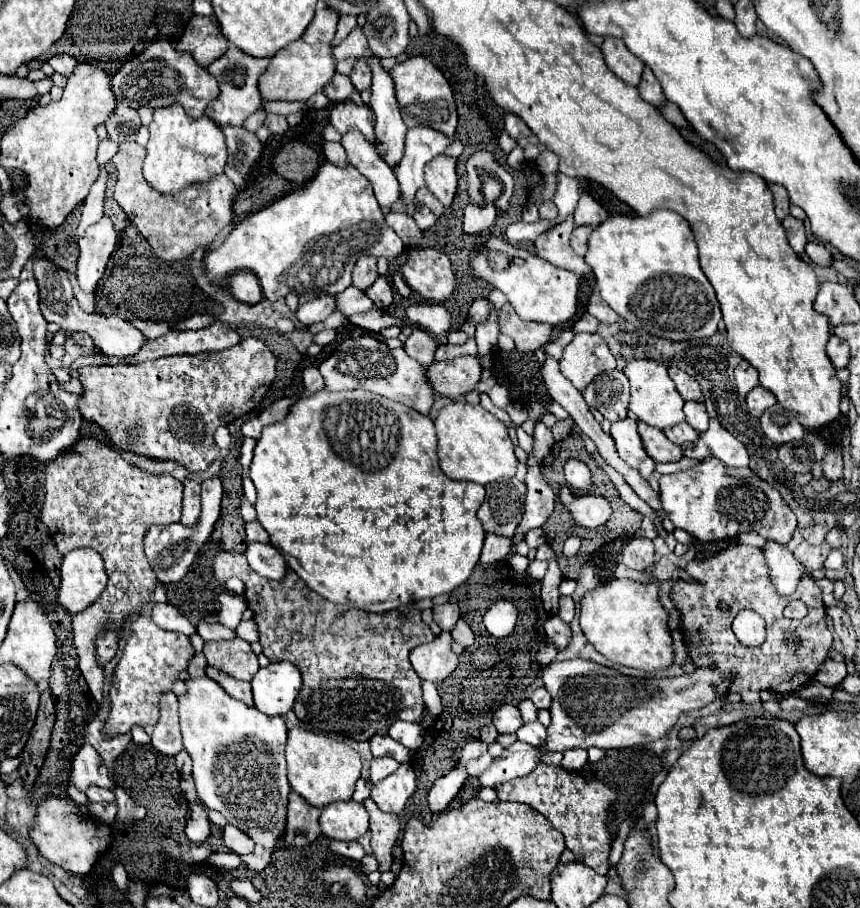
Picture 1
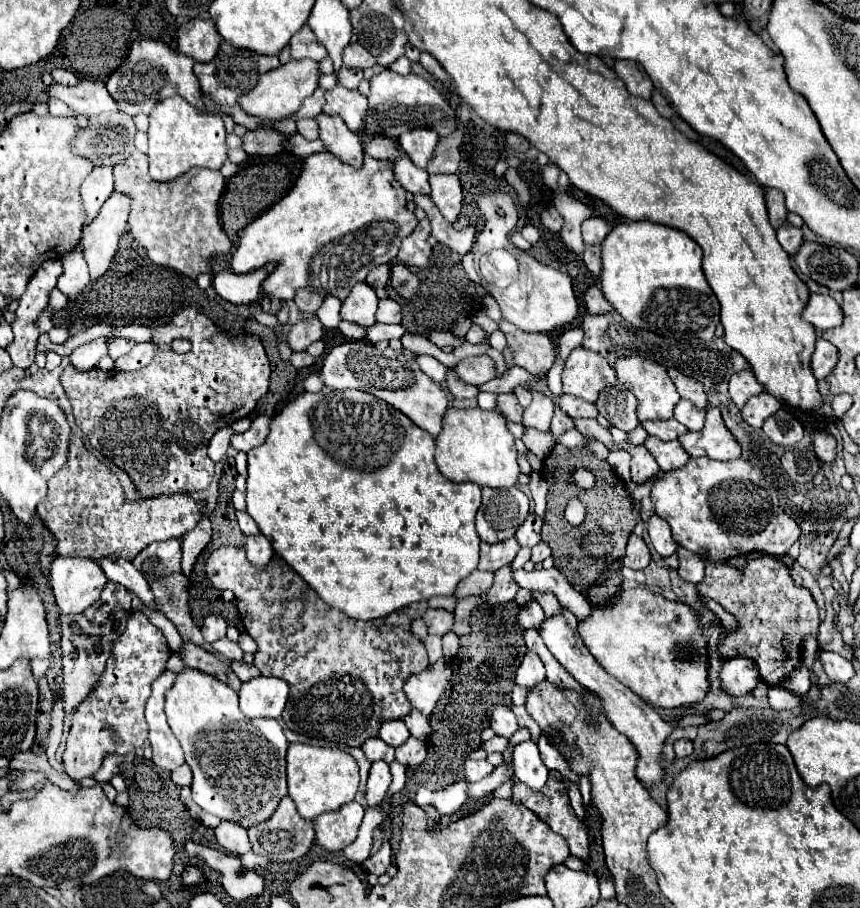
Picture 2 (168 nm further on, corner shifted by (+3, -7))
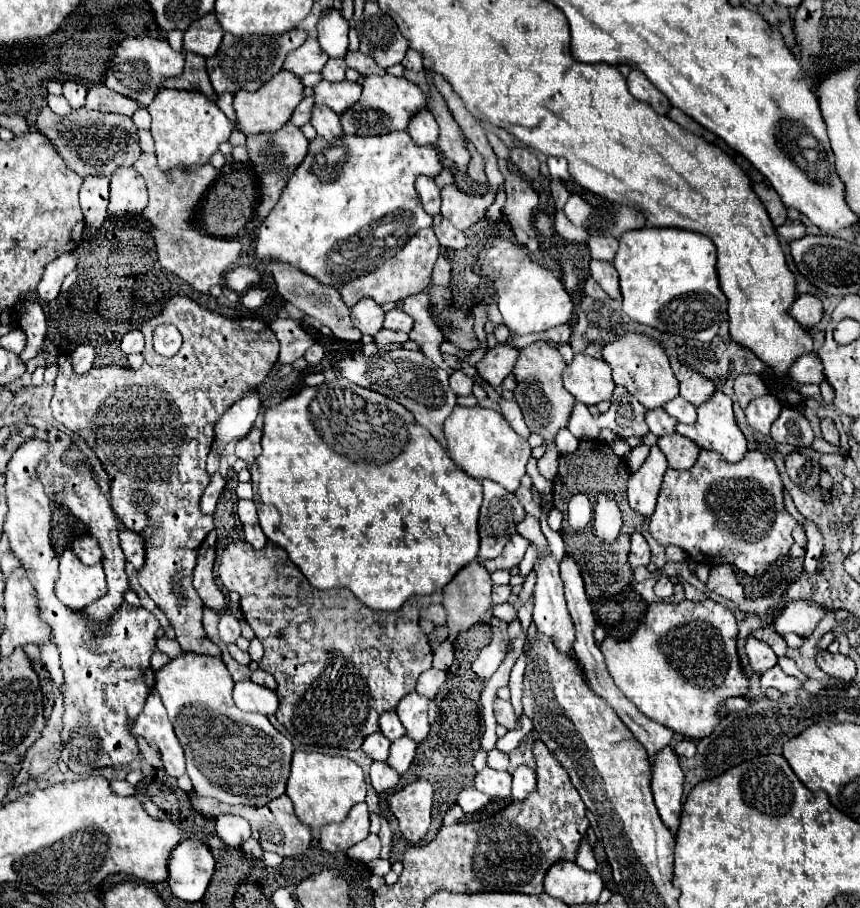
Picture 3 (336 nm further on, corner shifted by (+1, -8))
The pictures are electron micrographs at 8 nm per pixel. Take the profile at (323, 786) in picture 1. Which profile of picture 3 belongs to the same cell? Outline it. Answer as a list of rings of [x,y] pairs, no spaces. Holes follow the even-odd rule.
[[[295,751],[291,775],[287,781],[289,799],[293,801],[295,815],[311,829],[327,823],[341,823],[353,805],[365,801],[365,781],[361,767],[347,757],[331,757],[321,753]]]

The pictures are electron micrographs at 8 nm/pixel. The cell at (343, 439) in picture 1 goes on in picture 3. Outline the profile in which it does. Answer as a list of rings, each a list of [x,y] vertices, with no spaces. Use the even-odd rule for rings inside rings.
[[[327,377],[323,385],[303,387],[297,395],[281,401],[279,405],[265,409],[263,419],[263,437],[261,437],[261,455],[251,465],[251,483],[253,483],[253,501],[259,513],[259,525],[267,539],[283,547],[289,559],[299,567],[299,571],[307,577],[307,581],[317,589],[333,589],[333,587],[349,587],[355,597],[359,597],[367,607],[381,611],[399,609],[413,595],[431,595],[437,589],[443,589],[463,565],[471,563],[479,551],[479,533],[477,533],[477,517],[483,499],[481,483],[461,471],[447,451],[433,439],[433,435],[421,427],[413,415],[399,405],[397,401],[359,387],[345,377]]]

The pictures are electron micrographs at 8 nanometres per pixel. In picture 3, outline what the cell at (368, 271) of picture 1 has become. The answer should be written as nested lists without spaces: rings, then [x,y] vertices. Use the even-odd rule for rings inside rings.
[[[361,299],[357,305],[351,307],[351,321],[363,335],[377,335],[383,325],[383,309],[369,299]]]

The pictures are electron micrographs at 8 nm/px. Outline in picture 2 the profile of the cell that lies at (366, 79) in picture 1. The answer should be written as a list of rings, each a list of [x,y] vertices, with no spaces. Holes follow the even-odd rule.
[[[341,68],[339,74],[337,74],[337,80],[341,86],[349,88],[349,90],[357,90],[357,86],[361,84],[363,80],[363,70],[353,70],[353,68]]]

